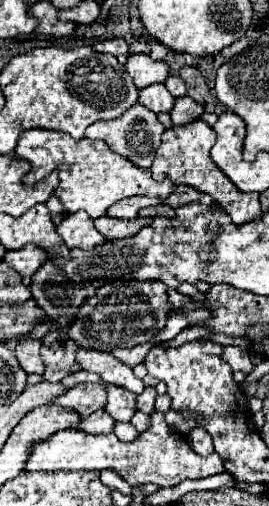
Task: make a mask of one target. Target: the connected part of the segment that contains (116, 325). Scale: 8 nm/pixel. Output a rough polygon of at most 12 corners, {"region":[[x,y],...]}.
{"region":[[112,281],[68,335],[84,349],[148,343],[172,305],[162,281]]}

